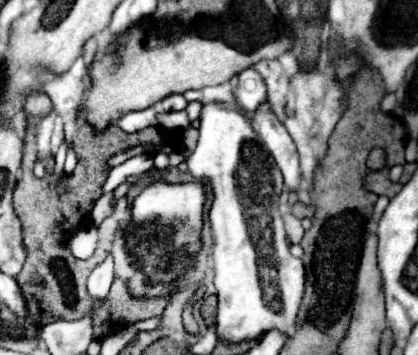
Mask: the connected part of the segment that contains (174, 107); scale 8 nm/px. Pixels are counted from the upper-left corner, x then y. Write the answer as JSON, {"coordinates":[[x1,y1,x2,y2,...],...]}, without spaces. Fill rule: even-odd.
{"coordinates":[[170,95,164,101,160,101,160,111,182,111,188,105,188,101,182,95]]}

